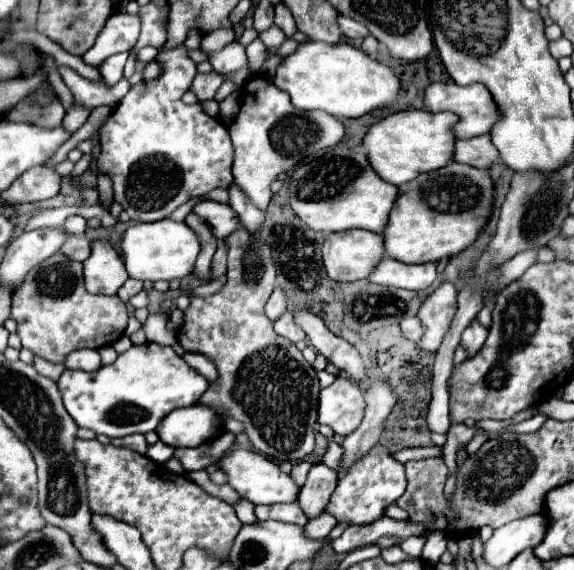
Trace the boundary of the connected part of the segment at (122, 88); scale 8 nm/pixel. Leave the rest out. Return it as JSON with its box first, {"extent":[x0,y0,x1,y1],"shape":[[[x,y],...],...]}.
{"extent":[57,65,131,109],"shape":[[[67,65],[57,67],[65,85],[71,89],[75,103],[87,109],[95,109],[99,105],[115,107],[131,89],[131,83],[127,79],[121,79],[115,87],[107,87],[105,83],[93,83],[89,79],[83,79],[77,71],[73,71]]]}

